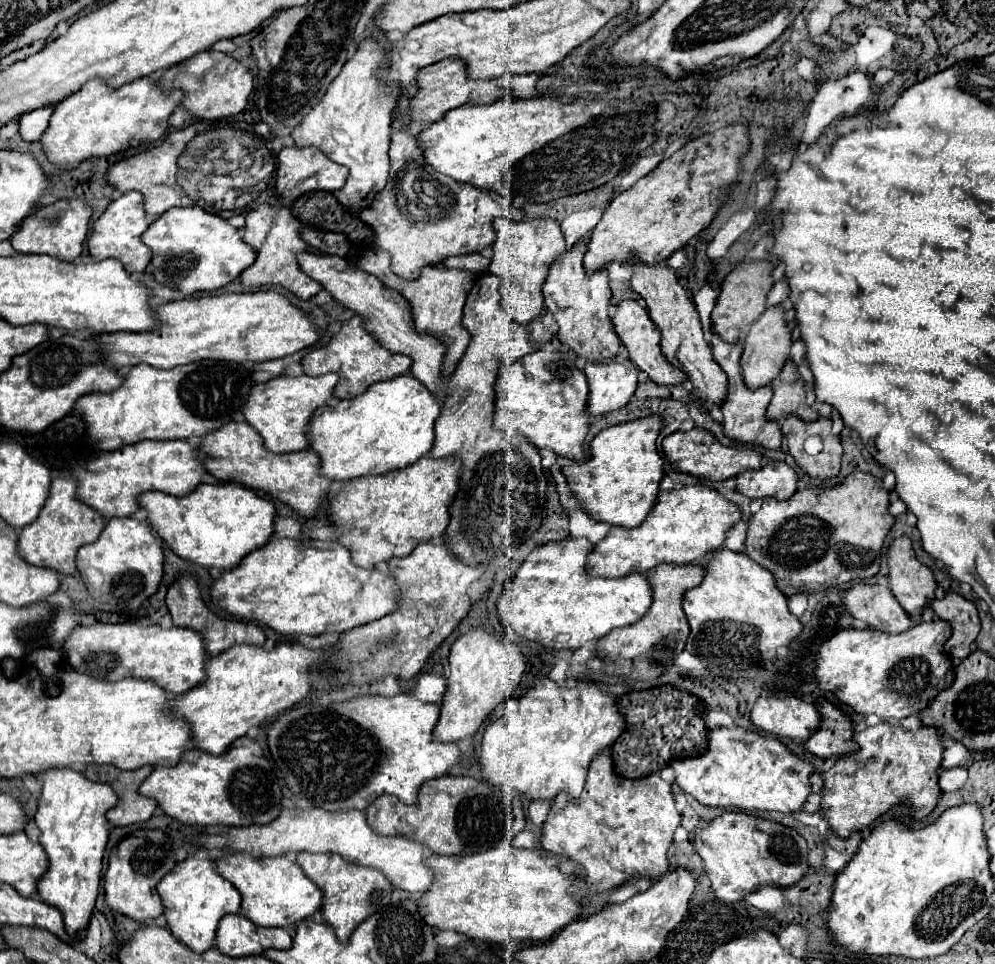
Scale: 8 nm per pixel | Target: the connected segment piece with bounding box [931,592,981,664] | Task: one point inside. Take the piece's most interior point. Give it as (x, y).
(962, 615)

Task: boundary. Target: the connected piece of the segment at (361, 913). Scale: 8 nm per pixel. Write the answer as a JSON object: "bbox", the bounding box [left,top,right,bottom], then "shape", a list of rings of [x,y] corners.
{"bbox":[297,852,393,942],"shape":[[[299,852],[297,864],[321,888],[321,892],[323,892],[321,916],[335,930],[335,936],[341,942],[349,940],[353,930],[363,920],[367,920],[373,912],[377,912],[381,906],[389,904],[393,886],[381,872],[377,872],[373,868],[345,862],[339,854],[311,854],[311,852]]]}

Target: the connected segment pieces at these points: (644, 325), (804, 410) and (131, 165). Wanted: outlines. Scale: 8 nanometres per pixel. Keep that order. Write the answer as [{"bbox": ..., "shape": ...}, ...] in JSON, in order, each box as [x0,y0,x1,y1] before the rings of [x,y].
[{"bbox":[611,300,687,384],"shape":[[[623,300],[619,306],[617,306],[617,312],[615,312],[615,316],[611,318],[611,322],[613,322],[613,330],[615,330],[615,334],[619,336],[619,340],[621,340],[621,344],[627,348],[627,354],[629,354],[629,360],[639,368],[639,370],[643,370],[643,372],[647,372],[647,376],[655,382],[655,384],[683,384],[687,378],[685,378],[685,374],[679,370],[679,368],[675,368],[675,366],[671,366],[667,360],[665,360],[665,356],[661,354],[661,348],[659,348],[659,342],[661,342],[661,334],[659,334],[659,330],[655,328],[655,324],[651,322],[651,318],[649,318],[649,314],[647,314],[647,310],[639,304],[639,302],[635,302],[635,300]]]},{"bbox":[767,360,817,422],"shape":[[[791,360],[785,362],[781,374],[779,374],[779,384],[773,392],[773,398],[769,402],[767,408],[767,420],[781,420],[785,416],[797,416],[799,420],[805,422],[813,422],[817,420],[817,412],[813,412],[809,408],[809,404],[805,402],[805,390],[803,390],[803,382],[795,380],[797,378],[797,368]]]},{"bbox":[107,126,197,216],"shape":[[[187,126],[183,130],[173,130],[161,144],[147,148],[141,154],[135,154],[133,158],[125,162],[117,162],[107,172],[107,182],[119,190],[129,192],[137,190],[143,194],[143,208],[149,216],[161,216],[165,210],[173,206],[193,206],[195,202],[183,192],[183,188],[177,184],[177,158],[185,150],[185,146],[191,142],[191,138],[197,134],[195,126]]]}]

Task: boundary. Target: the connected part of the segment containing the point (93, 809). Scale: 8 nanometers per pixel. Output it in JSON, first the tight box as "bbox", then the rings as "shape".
{"bbox":[35,768,117,940],"shape":[[[55,768],[49,772],[39,774],[43,780],[43,792],[39,798],[39,810],[35,814],[35,822],[41,830],[39,842],[49,856],[49,872],[41,876],[41,884],[37,884],[37,894],[49,906],[55,906],[63,914],[65,932],[77,940],[77,934],[89,926],[89,918],[99,894],[101,882],[101,866],[103,866],[103,852],[109,840],[109,824],[107,824],[107,810],[117,804],[117,794],[109,784],[91,782],[81,772],[73,768]]]}

